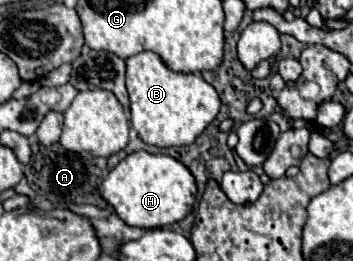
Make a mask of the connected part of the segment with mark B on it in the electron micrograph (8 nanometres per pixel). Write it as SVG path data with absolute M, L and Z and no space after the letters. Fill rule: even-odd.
M142 51L126 59L126 87L130 93L130 123L144 143L156 147L190 145L216 119L220 111L218 91L194 73L176 73L152 53Z

